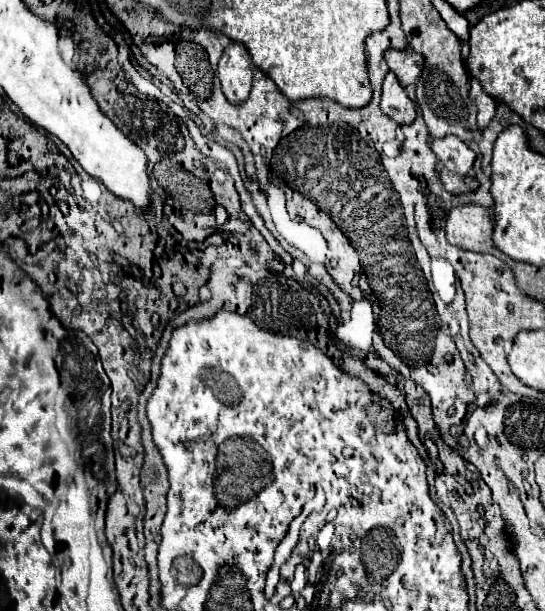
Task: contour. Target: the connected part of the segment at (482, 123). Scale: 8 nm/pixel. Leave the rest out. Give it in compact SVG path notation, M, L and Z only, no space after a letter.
M472 80L472 84L470 84L470 98L472 98L472 104L478 108L478 132L482 132L494 118L496 100L490 98L476 80Z

